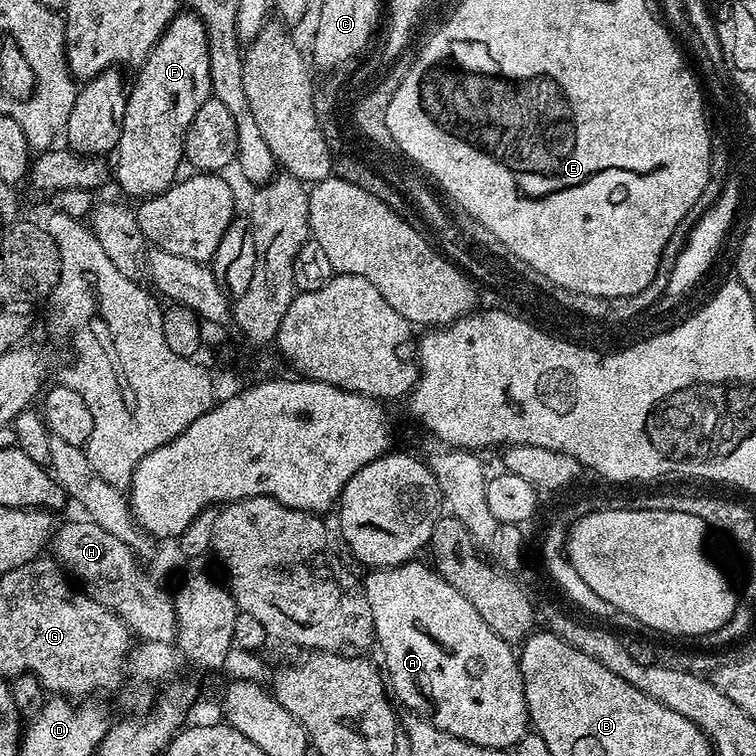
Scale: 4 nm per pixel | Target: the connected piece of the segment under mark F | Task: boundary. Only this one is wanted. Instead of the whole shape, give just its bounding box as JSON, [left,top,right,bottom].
[114,11,213,198]

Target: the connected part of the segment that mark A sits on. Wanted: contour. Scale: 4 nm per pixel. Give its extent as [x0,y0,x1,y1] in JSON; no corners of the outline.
[362,562,530,750]

